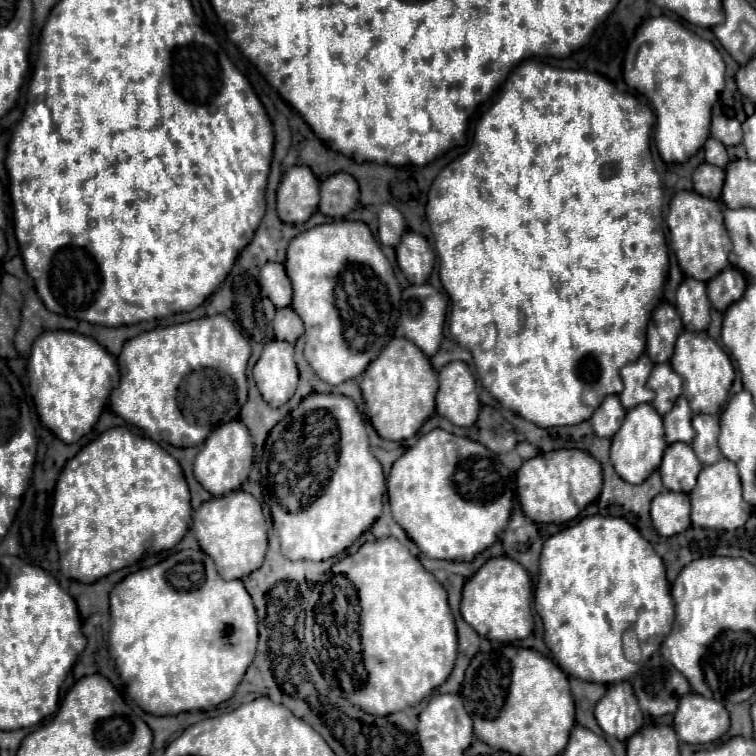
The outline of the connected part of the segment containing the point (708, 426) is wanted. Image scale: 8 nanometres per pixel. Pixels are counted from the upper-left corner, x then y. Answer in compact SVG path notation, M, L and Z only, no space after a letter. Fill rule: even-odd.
M695 414L693 416L693 428L695 428L695 438L691 442L691 448L695 450L697 458L703 464L719 462L721 460L721 452L719 452L719 446L717 446L719 416Z

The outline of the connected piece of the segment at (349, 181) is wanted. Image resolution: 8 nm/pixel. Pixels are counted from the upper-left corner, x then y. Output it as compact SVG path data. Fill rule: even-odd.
M333 174L321 182L319 212L331 218L345 218L359 202L359 186L349 174Z

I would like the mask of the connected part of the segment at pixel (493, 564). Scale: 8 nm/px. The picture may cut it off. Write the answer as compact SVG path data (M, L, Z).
M491 558L485 562L479 572L465 582L463 600L461 600L461 614L465 622L483 638L497 640L497 642L513 642L523 640L533 632L533 614L531 614L531 598L533 586L527 570L507 558Z

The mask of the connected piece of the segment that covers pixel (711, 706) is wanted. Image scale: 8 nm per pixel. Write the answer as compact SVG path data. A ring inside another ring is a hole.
M689 692L675 712L675 732L687 744L709 744L729 730L729 714L717 700Z

